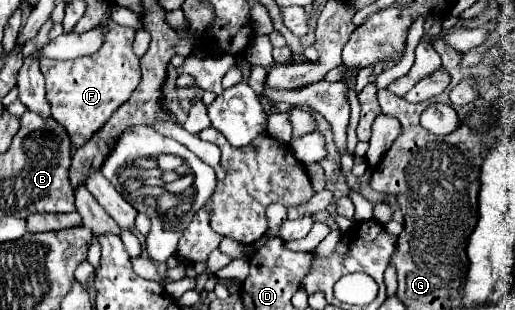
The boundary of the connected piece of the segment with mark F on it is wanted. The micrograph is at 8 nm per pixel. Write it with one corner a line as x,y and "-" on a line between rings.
104,17
98,27
104,31
104,43
96,53
70,61
40,61
40,71
46,79
46,95
52,105
52,117
66,127
76,147
86,143
88,137
96,133
124,101
128,101
130,93
140,83
140,63
132,53
136,29
118,25
110,17

